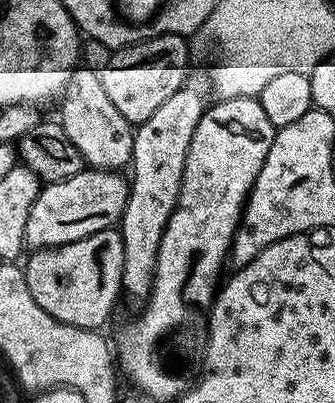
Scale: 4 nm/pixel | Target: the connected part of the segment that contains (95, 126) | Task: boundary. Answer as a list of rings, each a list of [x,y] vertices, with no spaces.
[[[95,68],[83,71],[82,83],[72,81],[65,87],[65,93],[58,106],[60,106],[58,121],[65,135],[72,141],[72,145],[80,149],[80,157],[87,168],[121,172],[122,166],[125,163],[127,166],[131,162],[134,148],[133,126],[109,100]]]

